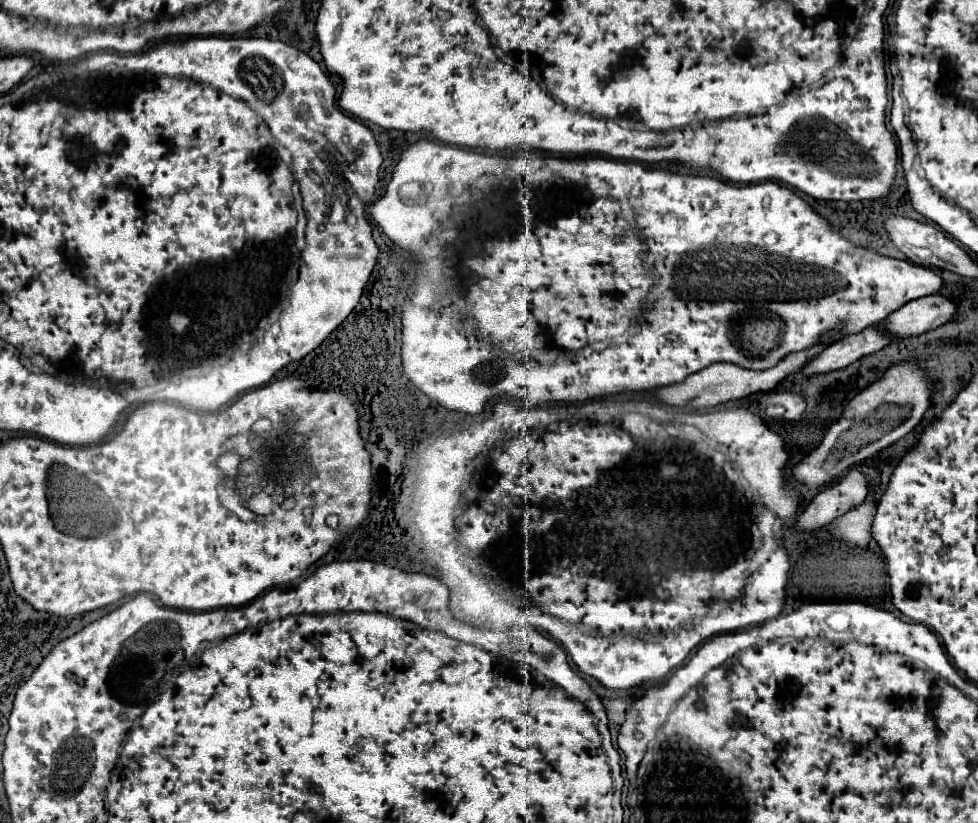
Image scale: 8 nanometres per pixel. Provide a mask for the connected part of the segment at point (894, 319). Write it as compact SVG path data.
M927 295L921 299L913 299L905 303L901 309L893 311L885 321L885 329L909 337L909 335L919 335L931 329L937 329L951 321L951 317L957 313L957 305L943 297L943 295Z

